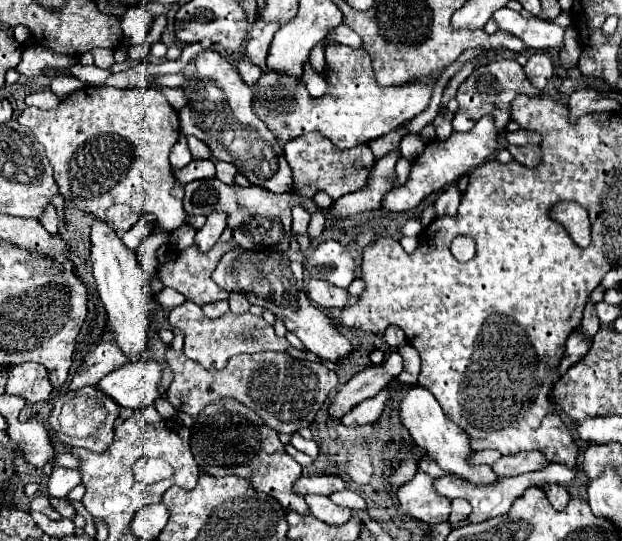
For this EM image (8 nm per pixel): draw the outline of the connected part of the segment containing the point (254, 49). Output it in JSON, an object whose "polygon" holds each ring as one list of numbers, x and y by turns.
{"polygon":[[264,25,260,35,252,37,248,41,248,57,252,63,260,65,262,69,266,67,266,53,268,53,268,47,270,47,270,41,274,37,274,33,278,31,278,25]]}

